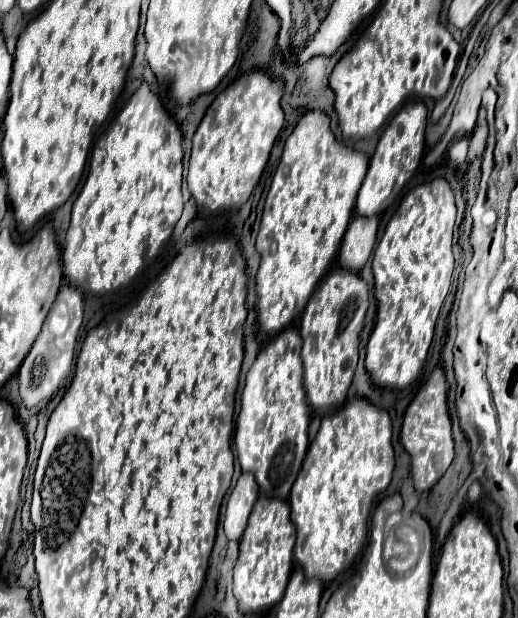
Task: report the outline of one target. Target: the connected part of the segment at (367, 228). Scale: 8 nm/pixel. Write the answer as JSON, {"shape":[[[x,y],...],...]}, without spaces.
{"shape":[[[355,215],[343,235],[343,243],[339,249],[339,263],[349,271],[361,271],[367,259],[373,253],[375,239],[377,239],[377,217],[361,217]]]}

